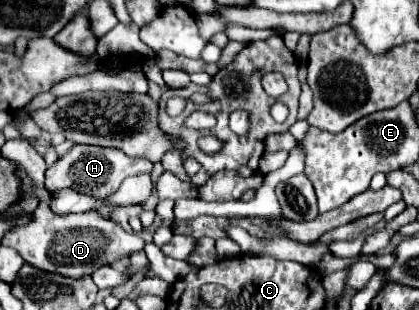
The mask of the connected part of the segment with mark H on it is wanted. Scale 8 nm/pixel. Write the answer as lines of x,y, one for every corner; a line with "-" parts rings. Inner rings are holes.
73,145
73,149
63,155
53,167
45,171
45,189
59,191
59,189
73,189
83,191
83,195
95,195
95,199
107,199
113,195
125,177
151,173
153,163
147,159
131,159
119,149
111,147
93,147
93,145

